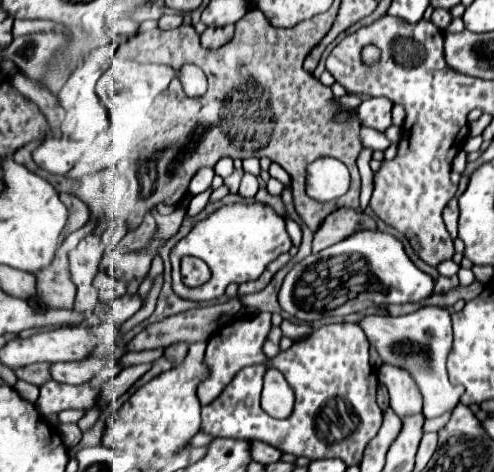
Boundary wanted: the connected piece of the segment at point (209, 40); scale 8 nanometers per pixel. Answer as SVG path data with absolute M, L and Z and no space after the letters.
M234 25L223 26L223 28L207 28L201 34L201 44L207 50L217 50L217 48L221 48L223 44L227 44L233 38L234 31Z

